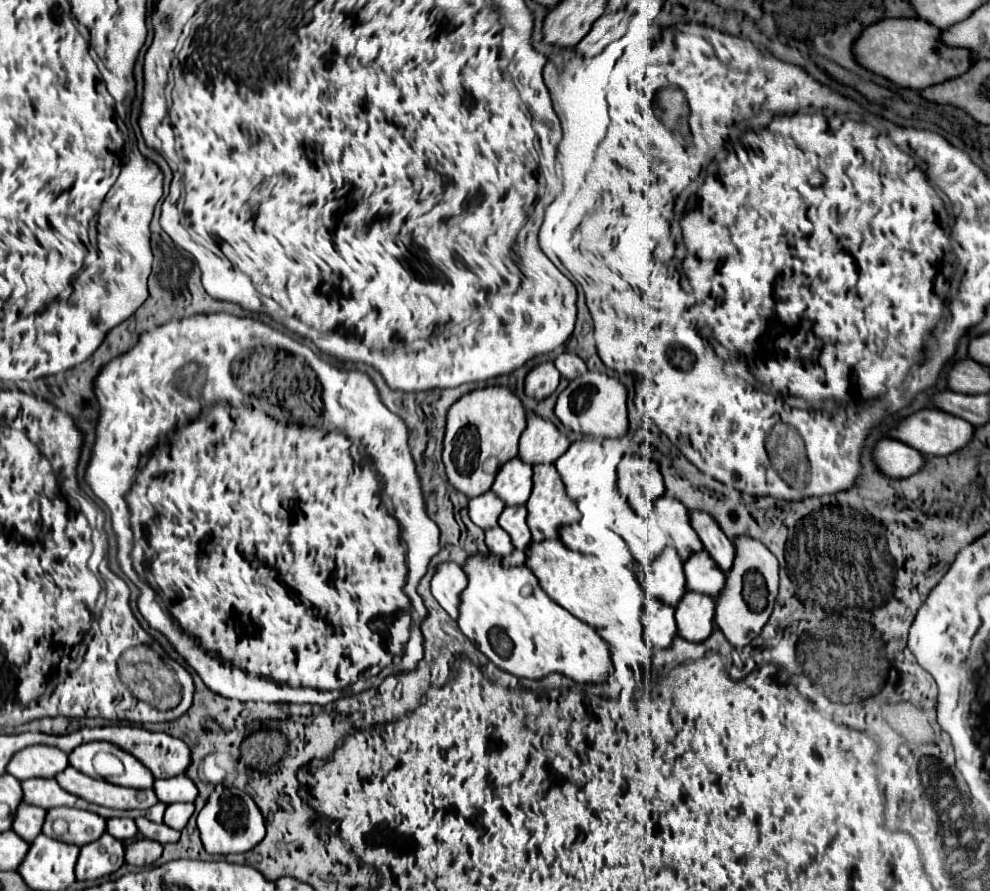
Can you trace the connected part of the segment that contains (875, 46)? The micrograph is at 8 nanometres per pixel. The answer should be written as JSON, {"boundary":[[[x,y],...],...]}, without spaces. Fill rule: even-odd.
{"boundary":[[[890,19],[866,27],[854,41],[856,63],[904,89],[922,91],[930,85],[960,77],[970,69],[970,51],[950,49],[938,41],[940,31],[922,19]]]}

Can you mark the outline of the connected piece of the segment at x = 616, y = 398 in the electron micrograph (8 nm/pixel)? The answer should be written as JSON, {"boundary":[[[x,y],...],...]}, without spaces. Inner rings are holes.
{"boundary":[[[586,371],[582,377],[570,381],[570,385],[558,395],[556,417],[570,429],[582,435],[600,435],[600,437],[624,437],[628,431],[628,413],[626,413],[626,389],[624,385],[604,373]]]}

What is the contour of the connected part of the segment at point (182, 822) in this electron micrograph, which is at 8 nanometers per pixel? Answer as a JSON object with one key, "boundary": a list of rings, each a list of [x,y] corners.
{"boundary":[[[172,803],[166,807],[164,823],[176,831],[182,831],[194,813],[194,803]]]}

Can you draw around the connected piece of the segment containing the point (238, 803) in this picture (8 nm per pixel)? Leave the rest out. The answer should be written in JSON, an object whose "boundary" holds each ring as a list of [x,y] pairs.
{"boundary":[[[222,783],[216,785],[214,793],[208,797],[204,809],[198,813],[198,831],[202,845],[208,853],[228,855],[228,853],[246,853],[256,847],[264,839],[264,817],[250,795],[236,787],[226,787]]]}

